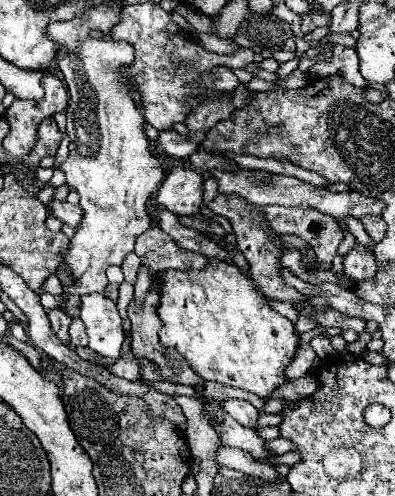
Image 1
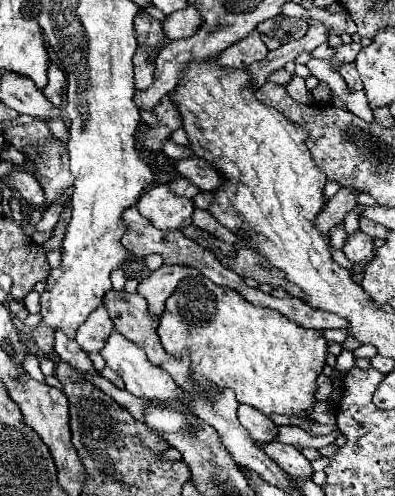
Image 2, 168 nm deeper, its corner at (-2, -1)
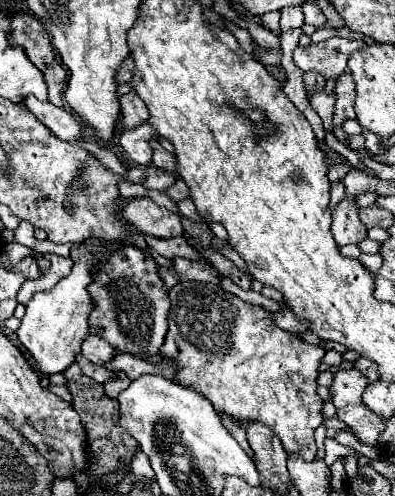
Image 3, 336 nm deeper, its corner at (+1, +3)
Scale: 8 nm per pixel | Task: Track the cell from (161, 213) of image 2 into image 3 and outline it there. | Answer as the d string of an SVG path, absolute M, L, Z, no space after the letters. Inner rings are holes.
M141 197L141 199L135 199L135 201L127 203L121 209L121 215L139 233L165 237L165 239L179 237L179 235L185 233L179 213L157 207L155 201L149 199L149 197Z

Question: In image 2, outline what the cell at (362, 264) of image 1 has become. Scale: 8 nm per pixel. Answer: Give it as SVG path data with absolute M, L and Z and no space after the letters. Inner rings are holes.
M356 231L354 235L348 235L344 249L346 257L354 263L362 263L366 259L374 257L374 245L372 245L372 237L366 237L366 233Z

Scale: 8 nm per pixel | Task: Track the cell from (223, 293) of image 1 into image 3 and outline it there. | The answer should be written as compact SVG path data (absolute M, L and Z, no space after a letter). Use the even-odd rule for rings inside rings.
M185 281L169 291L169 299L169 331L161 345L161 353L179 365L177 381L197 389L197 393L207 397L217 411L225 411L241 421L263 421L281 439L285 451L299 453L305 461L311 461L317 453L313 433L325 421L323 399L317 395L317 375L325 349L305 343L295 333L277 327L267 309L245 303L219 285Z

